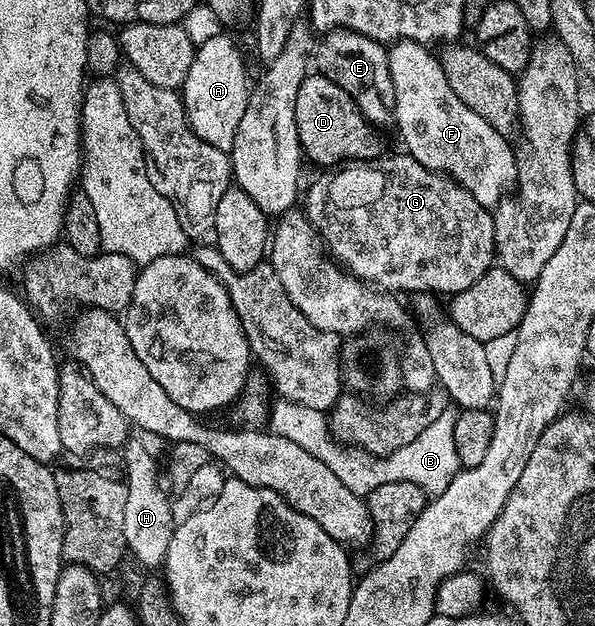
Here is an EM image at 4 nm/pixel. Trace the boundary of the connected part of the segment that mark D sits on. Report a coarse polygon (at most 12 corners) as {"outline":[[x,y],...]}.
{"outline":[[314,76],[296,100],[303,155],[322,168],[376,158],[352,96]]}

